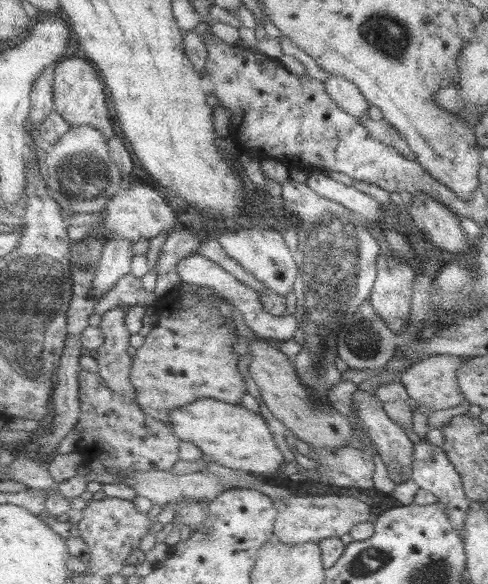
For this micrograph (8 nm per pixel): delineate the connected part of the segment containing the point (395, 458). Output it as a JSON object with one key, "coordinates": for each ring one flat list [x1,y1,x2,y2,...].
{"coordinates":[[359,390,355,396,355,406,357,406,357,413,369,429,370,437,372,437,372,440,378,446,382,459,386,462,386,466,388,466,390,478,396,484,410,480,414,460,414,442,408,438,404,429,388,414,388,411,385,409,385,403,376,393]]}

